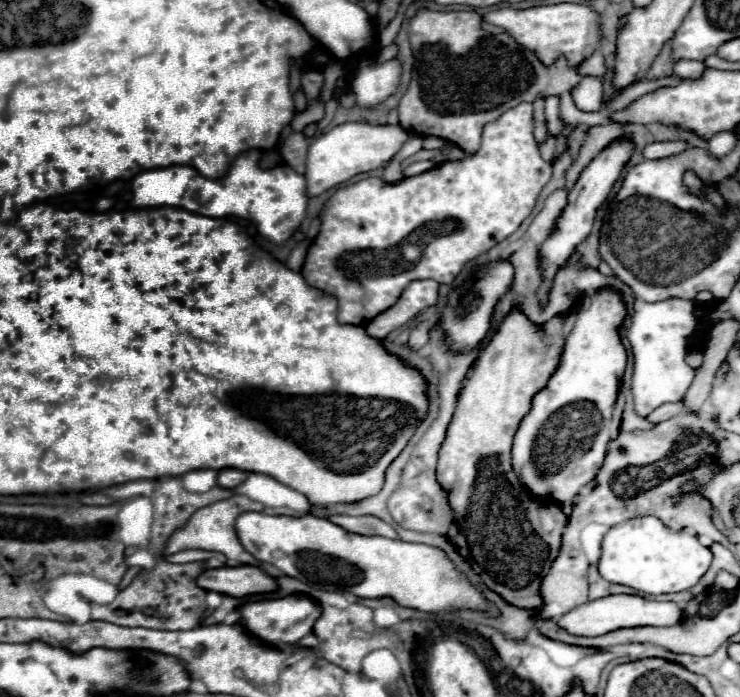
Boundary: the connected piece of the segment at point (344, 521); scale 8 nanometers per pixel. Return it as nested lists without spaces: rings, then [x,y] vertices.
[[[331,516],[329,520],[353,534],[383,536],[383,538],[391,538],[391,540],[399,538],[391,524],[387,524],[375,516]]]

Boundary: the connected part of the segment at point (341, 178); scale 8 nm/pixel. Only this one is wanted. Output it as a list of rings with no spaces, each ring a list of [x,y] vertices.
[[[347,122],[335,126],[325,136],[313,140],[313,144],[309,146],[307,170],[305,170],[307,196],[315,198],[333,186],[351,180],[355,174],[385,166],[401,150],[405,140],[407,140],[407,132],[399,124],[373,126],[367,122]]]

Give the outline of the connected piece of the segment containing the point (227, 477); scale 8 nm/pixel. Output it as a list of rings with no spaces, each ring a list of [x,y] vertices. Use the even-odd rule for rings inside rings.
[[[227,468],[227,470],[221,470],[221,472],[219,472],[217,484],[223,486],[223,488],[235,488],[235,486],[239,486],[241,482],[245,482],[245,478],[247,478],[247,472]]]

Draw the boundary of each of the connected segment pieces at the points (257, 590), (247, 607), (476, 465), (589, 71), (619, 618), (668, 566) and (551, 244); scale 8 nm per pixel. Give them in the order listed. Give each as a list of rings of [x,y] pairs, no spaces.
[[[223,566],[215,570],[205,570],[197,578],[197,584],[203,590],[213,590],[233,598],[243,598],[249,594],[269,594],[279,588],[277,580],[257,566]]]
[[[287,596],[275,600],[247,602],[241,606],[241,624],[251,632],[251,636],[267,642],[269,646],[299,644],[303,636],[313,630],[313,624],[321,616],[321,606],[309,596]]]
[[[511,308],[511,312],[501,320],[497,332],[485,346],[479,362],[475,364],[473,376],[465,382],[463,392],[457,400],[457,410],[447,430],[447,438],[439,452],[437,480],[449,492],[449,502],[455,512],[455,524],[467,540],[467,562],[481,576],[487,588],[501,594],[509,604],[519,608],[539,608],[543,604],[539,596],[541,576],[549,572],[551,562],[559,554],[561,532],[567,516],[559,504],[533,498],[531,492],[519,482],[511,466],[511,442],[521,418],[531,410],[533,396],[547,386],[549,378],[559,368],[565,330],[565,314],[553,316],[545,324],[537,326],[523,314],[521,308]]]
[[[595,50],[589,58],[585,58],[579,66],[577,66],[577,74],[581,76],[597,76],[601,78],[605,74],[605,62],[603,62],[603,54],[599,50]]]
[[[613,594],[601,600],[587,602],[557,620],[561,628],[577,636],[601,636],[619,628],[637,628],[637,626],[673,626],[683,620],[683,608],[675,602],[657,602],[645,600],[641,596],[627,596],[627,594]]]
[[[637,516],[623,524],[617,524],[603,538],[599,574],[607,582],[625,584],[653,596],[689,590],[709,570],[713,556],[709,548],[701,546],[695,536],[689,536],[685,532],[690,532],[688,523],[677,520],[672,530],[669,530],[655,516]]]
[[[619,136],[613,142],[609,142],[595,158],[593,162],[581,172],[577,184],[573,186],[573,190],[569,192],[569,202],[567,208],[563,210],[563,214],[557,218],[555,222],[555,230],[551,234],[551,238],[547,238],[541,246],[541,266],[543,266],[543,284],[541,284],[541,300],[545,300],[547,288],[551,286],[551,280],[557,272],[557,268],[569,260],[569,256],[575,252],[575,248],[589,236],[593,220],[597,210],[601,208],[601,204],[609,198],[613,184],[619,180],[625,164],[629,162],[629,158],[635,152],[635,142],[627,136]]]

